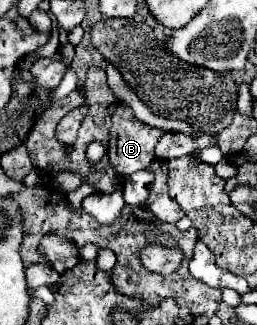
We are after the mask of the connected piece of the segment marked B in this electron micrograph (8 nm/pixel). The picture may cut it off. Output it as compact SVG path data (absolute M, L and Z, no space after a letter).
M118 104L112 114L112 130L108 142L108 156L114 170L126 178L138 170L144 170L154 160L154 146L164 134L160 128L150 128L146 134L146 124L136 116L122 118L124 104Z

